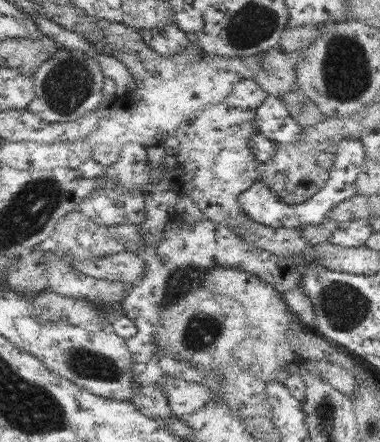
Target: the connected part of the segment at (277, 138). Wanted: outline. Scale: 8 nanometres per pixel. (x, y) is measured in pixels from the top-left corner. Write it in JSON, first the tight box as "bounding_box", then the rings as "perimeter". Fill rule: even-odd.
{"bounding_box":[256,95,302,142],"perimeter":[[[270,95],[260,104],[256,112],[256,128],[271,142],[296,142],[300,140],[302,128],[278,97]]]}

